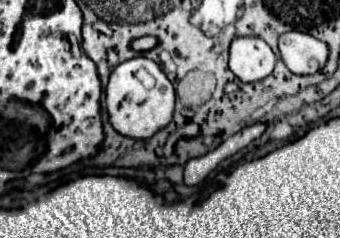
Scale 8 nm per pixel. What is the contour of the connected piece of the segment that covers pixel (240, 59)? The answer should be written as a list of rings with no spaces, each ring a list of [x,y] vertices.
[[[256,36],[236,38],[230,44],[230,70],[242,82],[258,82],[272,74],[276,56],[272,48]]]

